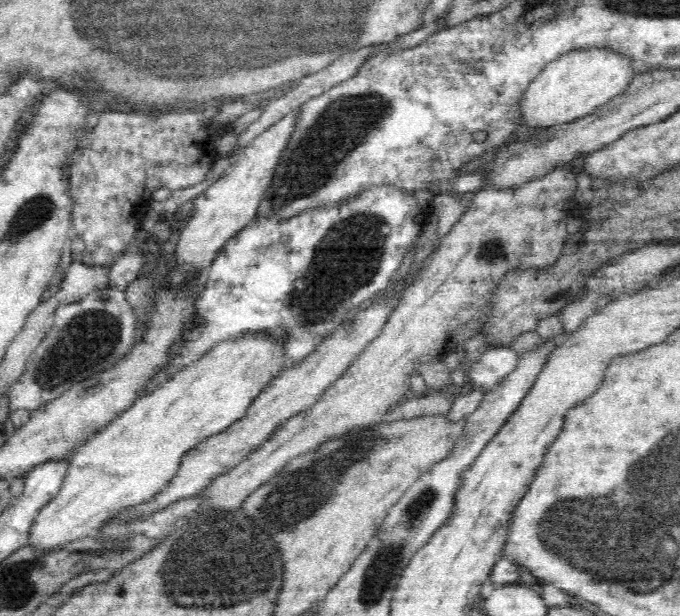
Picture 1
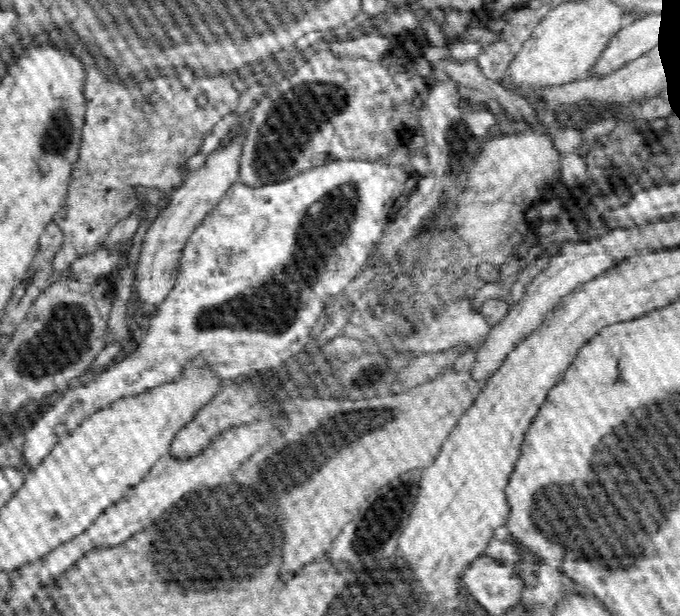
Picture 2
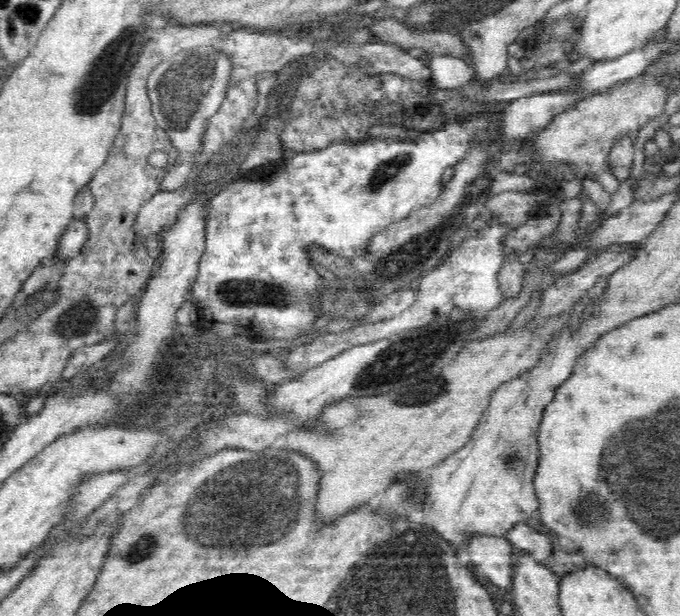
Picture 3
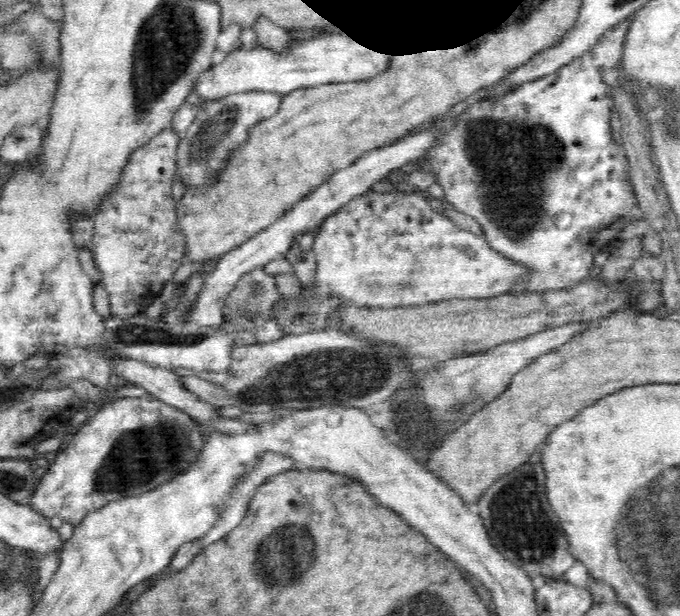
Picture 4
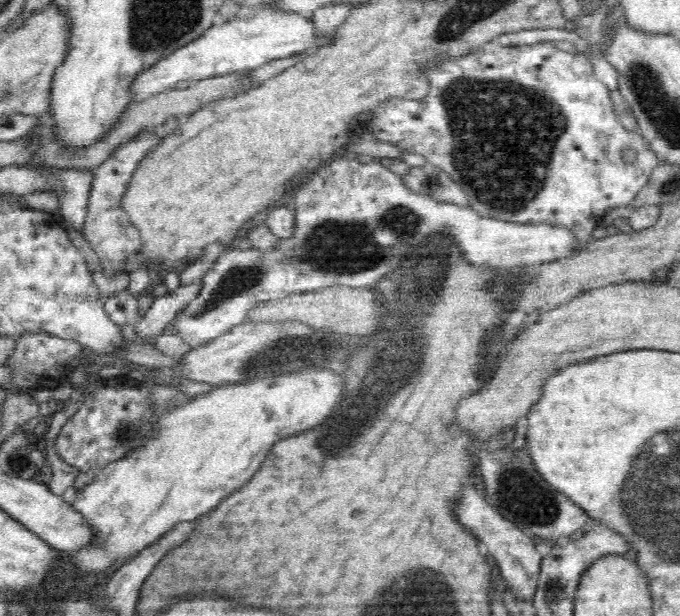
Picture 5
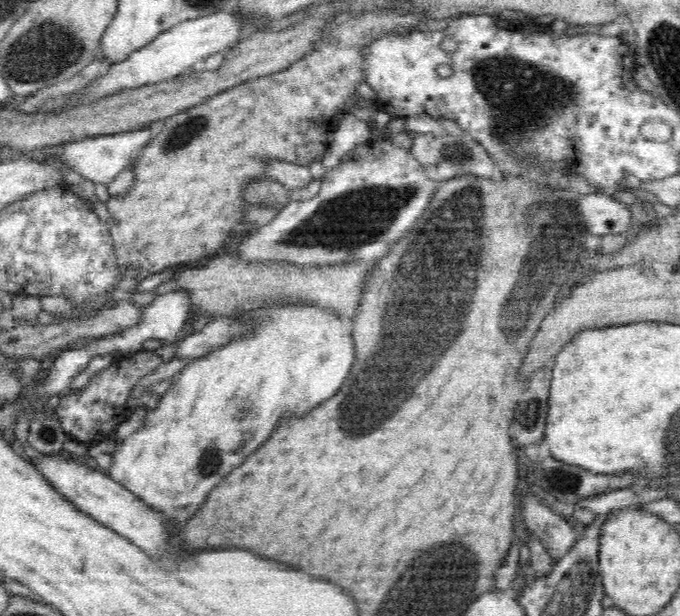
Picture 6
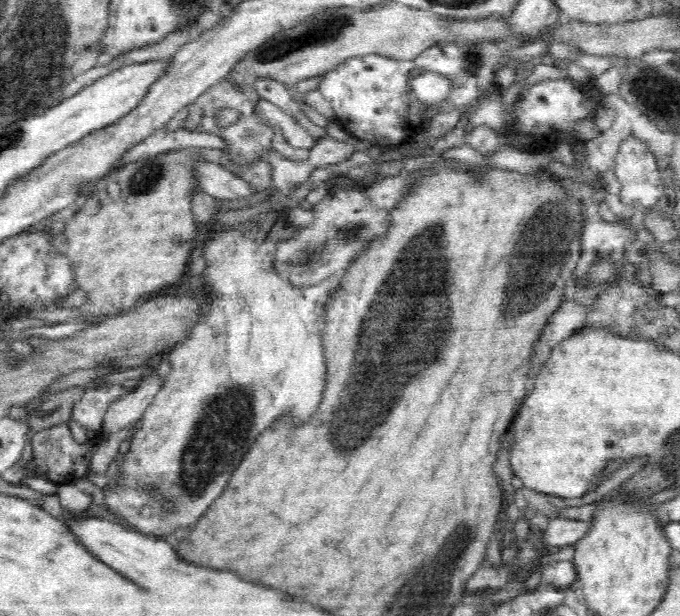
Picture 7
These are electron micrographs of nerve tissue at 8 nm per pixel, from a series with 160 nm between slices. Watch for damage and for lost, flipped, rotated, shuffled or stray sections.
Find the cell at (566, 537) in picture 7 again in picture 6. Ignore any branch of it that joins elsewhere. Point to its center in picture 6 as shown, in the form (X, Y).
(618, 500)

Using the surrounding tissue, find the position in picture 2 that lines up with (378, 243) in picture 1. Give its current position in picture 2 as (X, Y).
(350, 226)

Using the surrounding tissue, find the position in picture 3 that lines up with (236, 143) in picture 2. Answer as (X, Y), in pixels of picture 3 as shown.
(268, 120)

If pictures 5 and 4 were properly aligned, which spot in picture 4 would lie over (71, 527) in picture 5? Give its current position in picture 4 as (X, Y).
(75, 551)

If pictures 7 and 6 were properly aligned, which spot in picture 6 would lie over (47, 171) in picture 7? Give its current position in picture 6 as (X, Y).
(74, 140)

